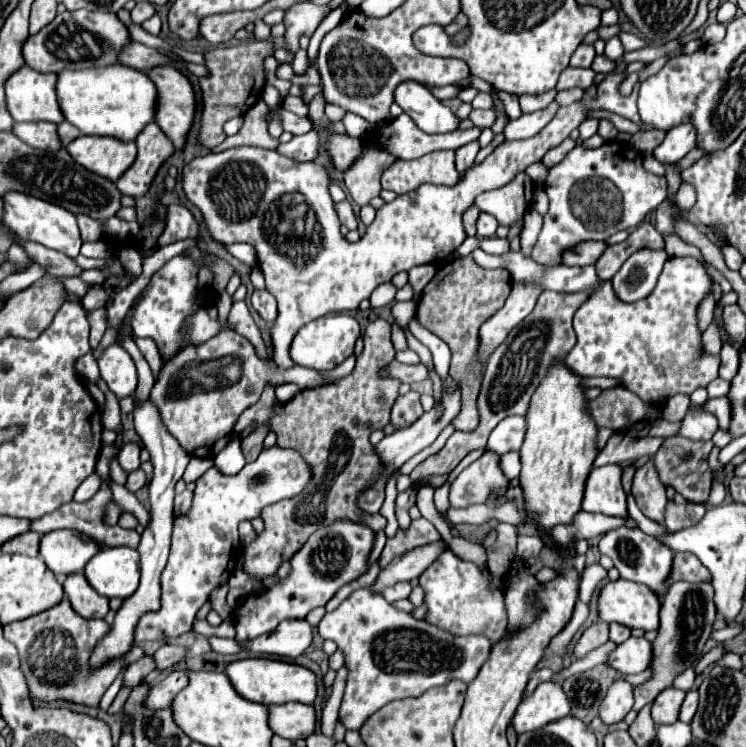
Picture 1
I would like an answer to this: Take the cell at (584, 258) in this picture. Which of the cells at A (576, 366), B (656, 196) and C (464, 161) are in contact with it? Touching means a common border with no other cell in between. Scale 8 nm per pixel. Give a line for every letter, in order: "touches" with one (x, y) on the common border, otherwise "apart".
A: touches (578, 265)
B: touches (578, 244)
C: apart

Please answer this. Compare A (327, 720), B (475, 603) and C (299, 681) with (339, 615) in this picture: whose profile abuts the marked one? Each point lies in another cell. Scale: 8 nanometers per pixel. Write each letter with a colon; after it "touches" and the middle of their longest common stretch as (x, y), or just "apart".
A: touches (343, 692)
B: touches (458, 634)
C: apart

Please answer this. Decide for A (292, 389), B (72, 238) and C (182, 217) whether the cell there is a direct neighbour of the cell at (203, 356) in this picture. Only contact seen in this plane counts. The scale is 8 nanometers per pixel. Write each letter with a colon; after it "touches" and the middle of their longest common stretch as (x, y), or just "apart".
A: touches (288, 383)
B: apart
C: apart

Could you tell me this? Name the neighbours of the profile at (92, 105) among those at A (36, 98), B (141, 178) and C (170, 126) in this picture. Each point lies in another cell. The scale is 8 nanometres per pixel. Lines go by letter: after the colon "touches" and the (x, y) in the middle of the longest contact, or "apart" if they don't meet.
A: touches (56, 97)
B: touches (142, 128)
C: touches (155, 93)

